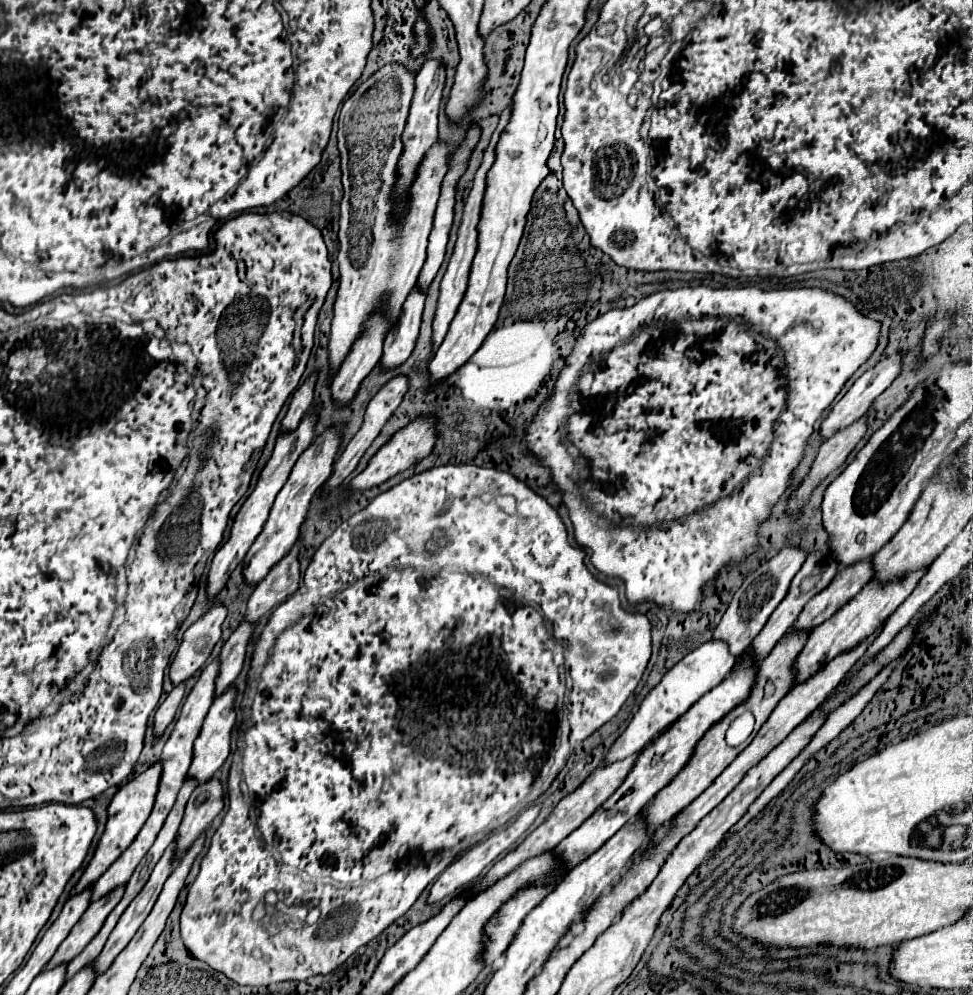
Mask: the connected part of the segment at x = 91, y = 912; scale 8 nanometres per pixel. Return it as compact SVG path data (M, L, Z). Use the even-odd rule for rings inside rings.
M125 885L115 887L115 891L107 893L107 897L101 897L99 901L93 901L89 905L89 909L83 913L83 917L79 919L79 923L71 929L67 941L63 941L63 945L59 947L59 951L53 955L53 959L49 961L49 965L45 969L51 969L53 965L59 965L59 961L63 963L63 961L71 961L73 957L77 957L81 953L81 949L85 949L85 945L99 933L107 915L121 901L123 891L125 891Z

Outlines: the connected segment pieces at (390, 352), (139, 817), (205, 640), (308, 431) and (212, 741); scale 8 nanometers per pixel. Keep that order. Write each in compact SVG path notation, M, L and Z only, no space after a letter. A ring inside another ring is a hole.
M413 289L403 305L403 311L401 311L397 325L385 337L383 357L381 357L383 371L397 369L413 353L415 341L419 337L423 303L425 303L425 295L419 289Z
M155 763L155 765L151 765L147 771L143 771L143 773L137 775L135 779L131 779L127 785L123 785L123 787L115 793L115 797L113 797L113 801L111 801L111 805L109 805L107 829L105 829L105 833L103 833L103 837L101 837L101 841L99 841L99 845L97 845L97 851L95 851L93 859L91 859L89 865L87 865L87 869L85 869L85 873L83 873L83 877L81 877L81 881L75 885L73 895L79 893L79 891L83 891L85 887L89 887L93 881L97 881L97 879L101 877L101 873L103 873L105 869L109 869L109 865L133 843L133 839L135 839L137 833L141 831L141 825L147 821L147 817L149 817L149 813L151 813L151 809L153 809L155 795L157 795L157 785L159 785L159 777L161 777L161 763Z
M213 603L203 617L199 617L183 635L183 643L171 663L173 685L189 679L211 655L215 643L221 637L221 625L227 617L227 607L223 603Z
M309 411L293 433L285 433L285 435L281 435L281 437L277 439L275 451L273 451L271 459L267 461L267 465L263 467L263 471L261 471L261 475L259 475L257 487L255 487L253 493L247 497L247 501L243 503L243 507L239 509L239 513L237 513L237 517L235 517L235 523L233 523L229 541L227 541L227 543L215 553L215 557L213 557L211 571L209 571L209 589L207 589L211 599L221 591L221 587L225 585L229 573L243 561L247 549L253 545L253 541L255 541L257 535L261 533L261 529L263 529L263 525L265 525L265 521L267 521L267 517L269 517L269 511L271 511L271 507L273 507L273 501L275 501L277 493L281 491L281 487L285 485L285 481L287 481L287 477L289 477L289 473L291 473L291 469L293 469L297 457L299 457L299 455L311 445L311 441L313 441L313 425L315 425L315 421L317 421L315 411Z
M231 685L219 697L215 697L203 729L195 739L195 755L189 769L189 777L207 781L225 763L231 751L231 731L235 727L235 697L237 687Z

